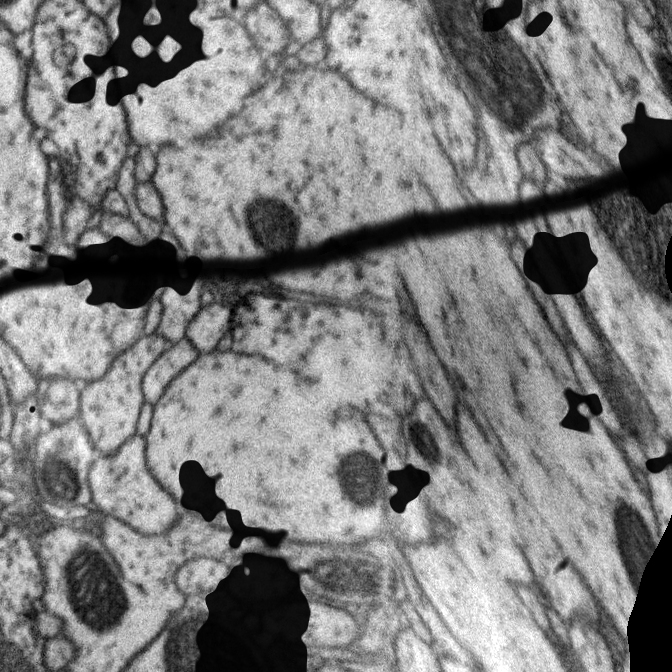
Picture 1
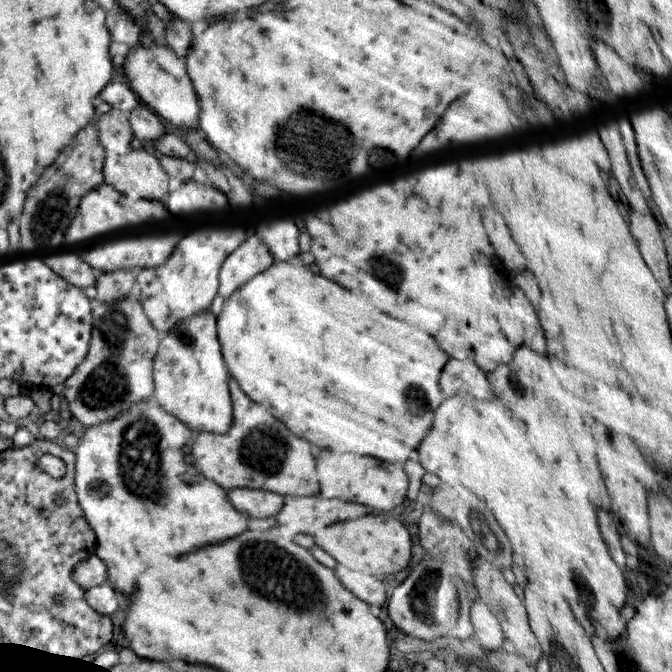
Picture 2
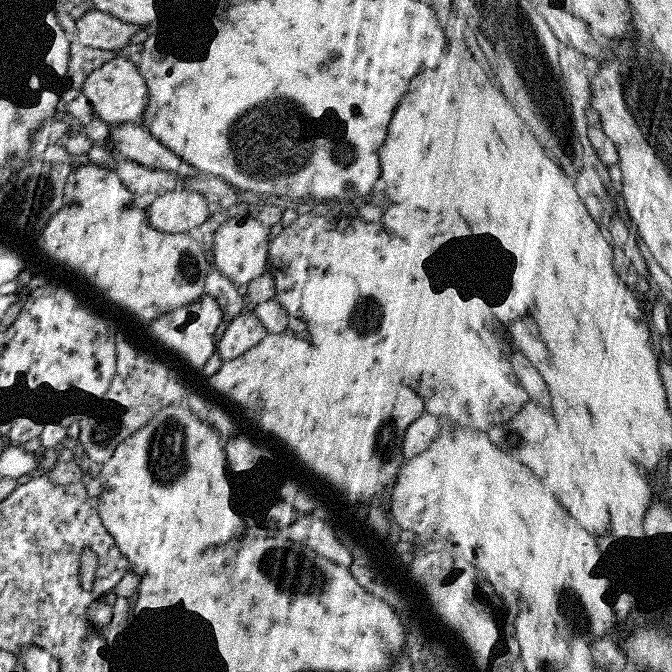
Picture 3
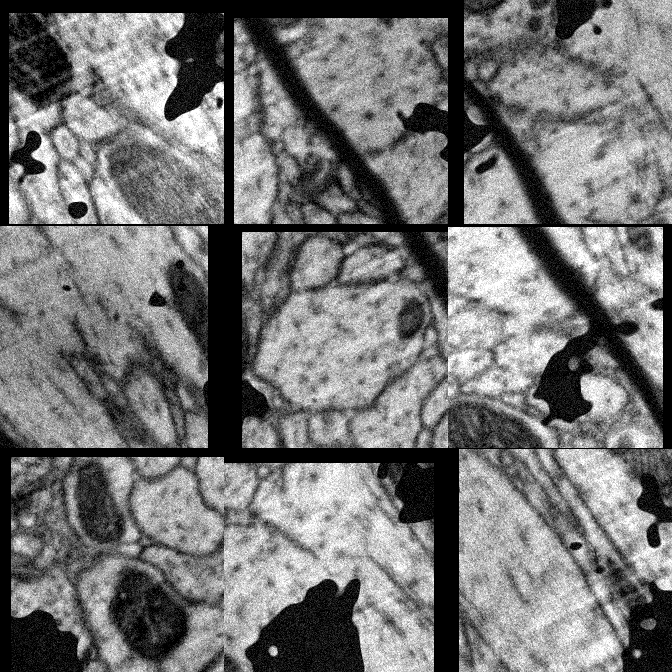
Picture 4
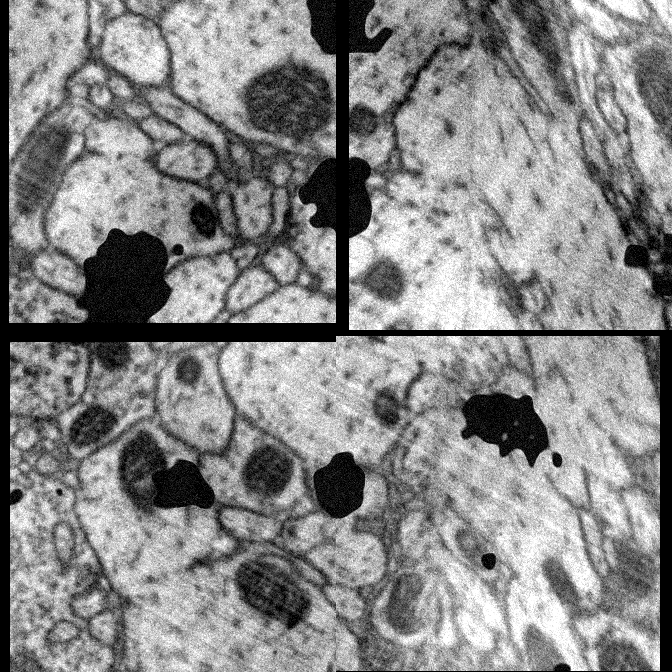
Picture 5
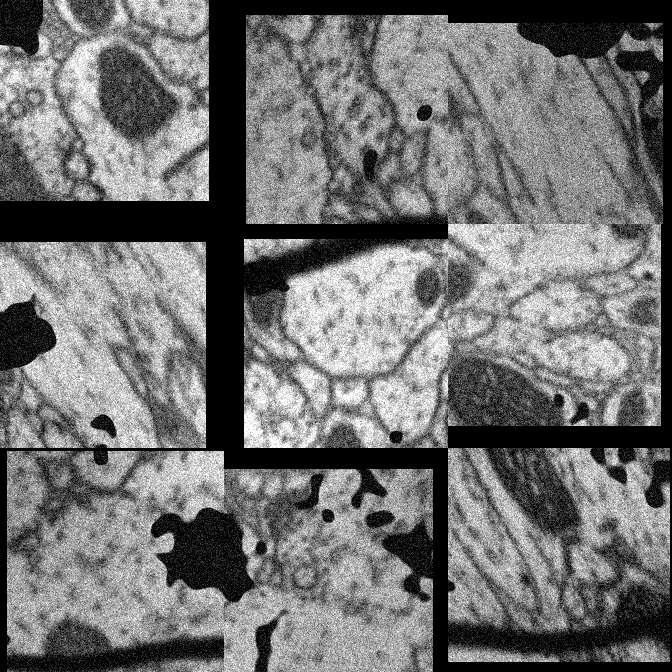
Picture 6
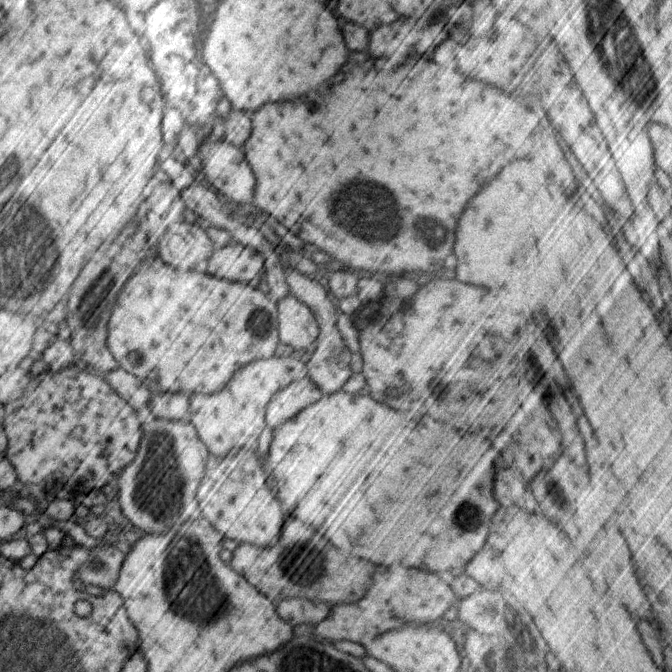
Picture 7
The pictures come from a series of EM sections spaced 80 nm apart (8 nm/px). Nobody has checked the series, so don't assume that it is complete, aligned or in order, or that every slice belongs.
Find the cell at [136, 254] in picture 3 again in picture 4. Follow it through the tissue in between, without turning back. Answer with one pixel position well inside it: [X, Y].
[329, 348]

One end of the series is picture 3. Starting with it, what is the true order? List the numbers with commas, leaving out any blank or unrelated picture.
3, 5, 2, 7, 6, 4, 1

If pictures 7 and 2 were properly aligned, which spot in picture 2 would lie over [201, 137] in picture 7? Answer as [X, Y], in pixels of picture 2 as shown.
[152, 65]

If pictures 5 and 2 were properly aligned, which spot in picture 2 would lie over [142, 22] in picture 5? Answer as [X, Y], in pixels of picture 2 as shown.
[161, 41]

